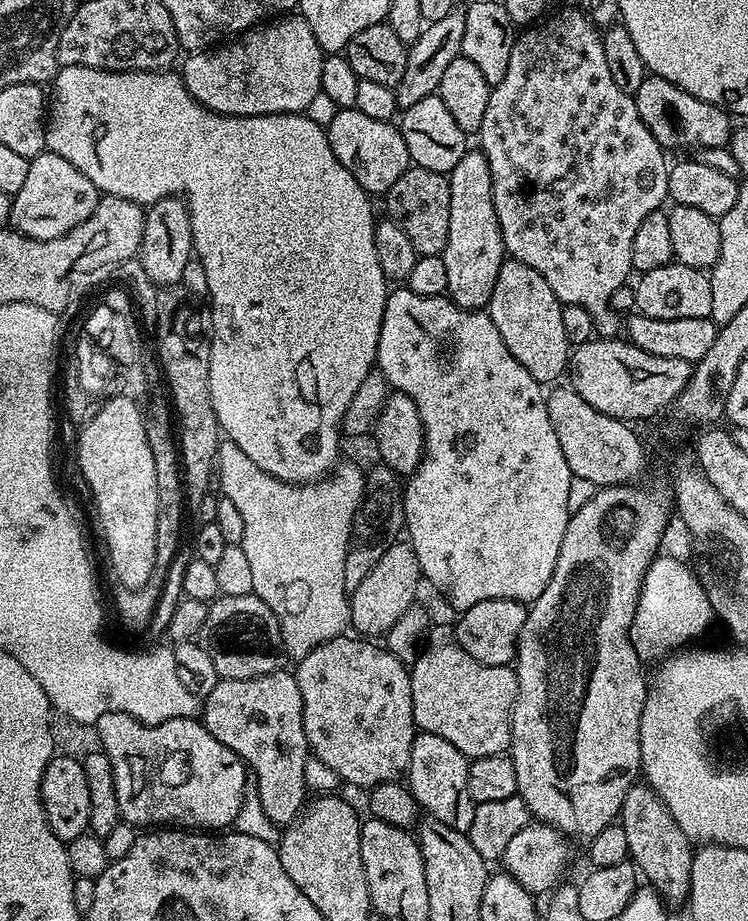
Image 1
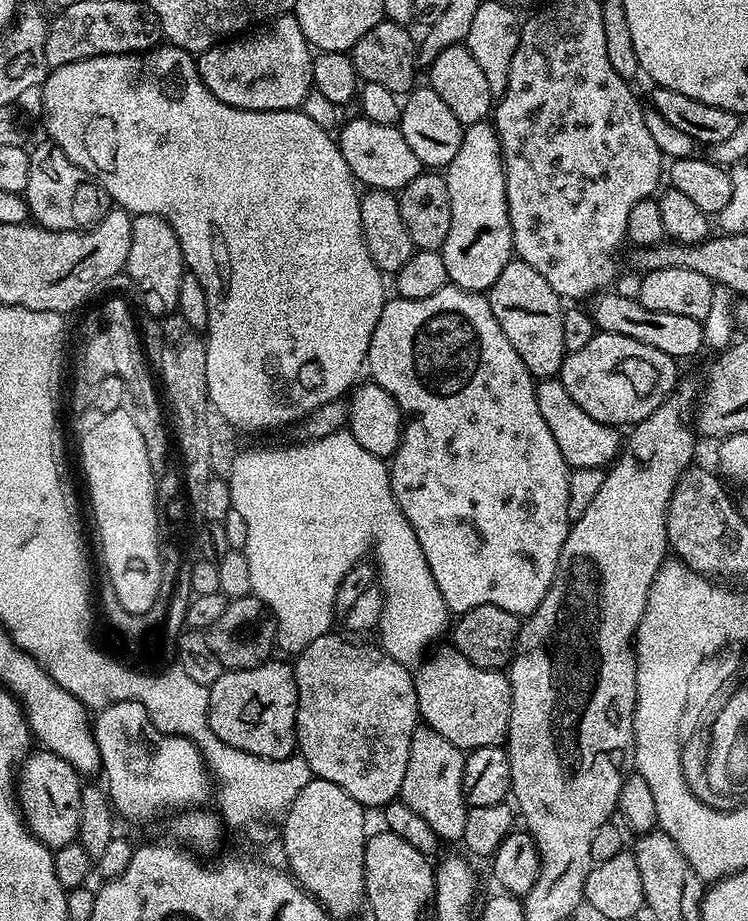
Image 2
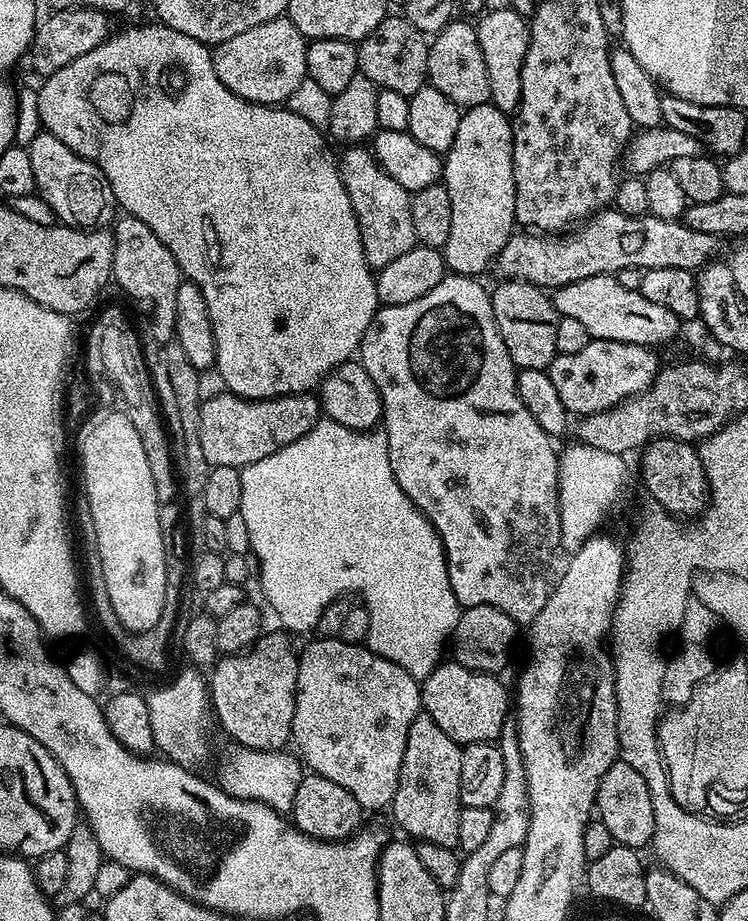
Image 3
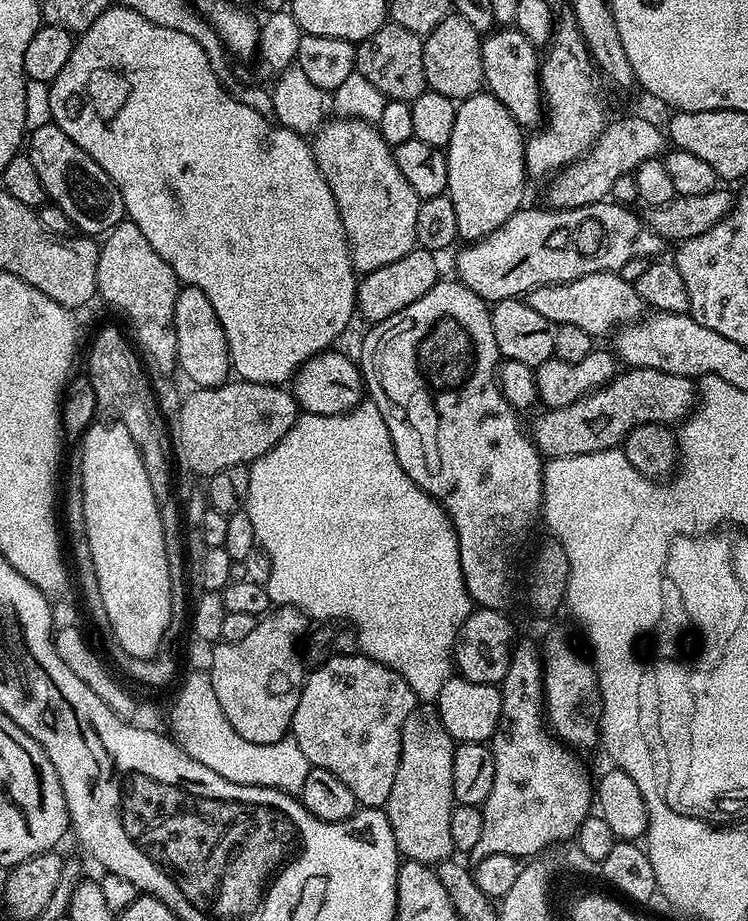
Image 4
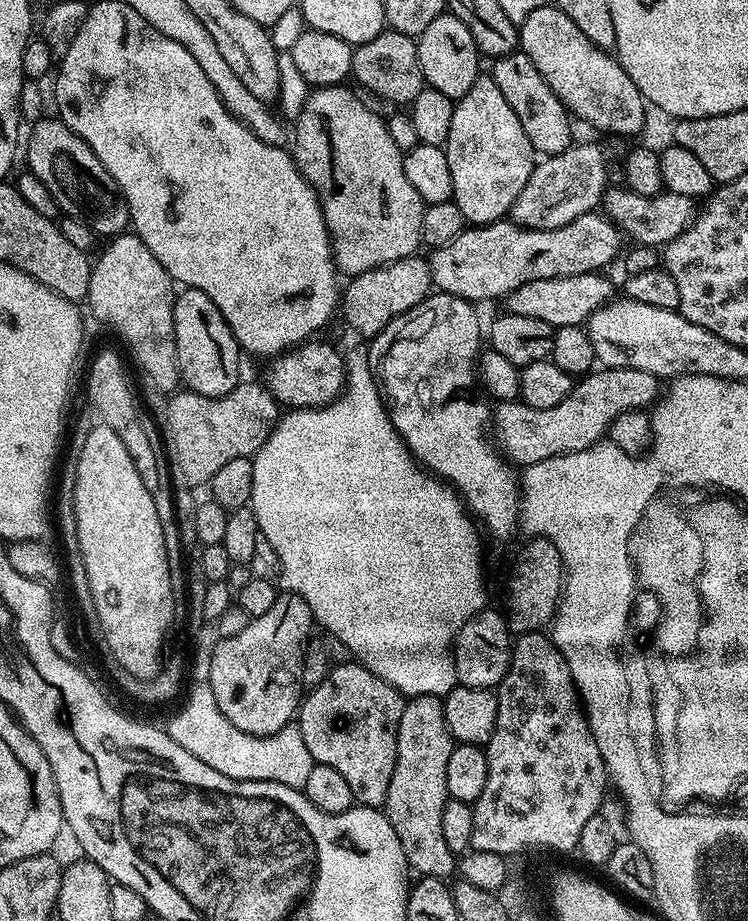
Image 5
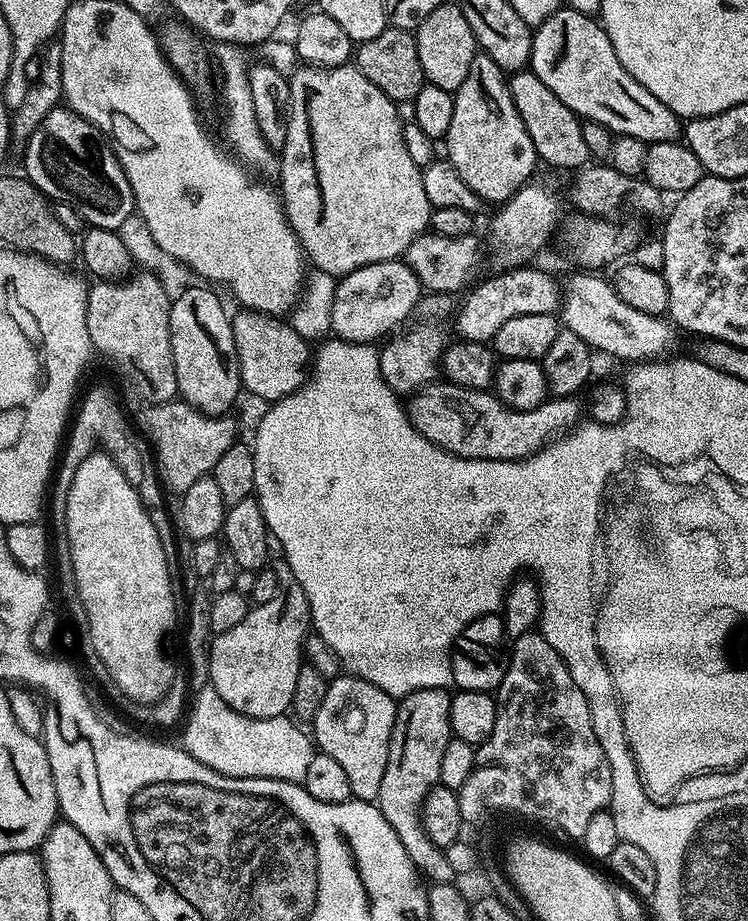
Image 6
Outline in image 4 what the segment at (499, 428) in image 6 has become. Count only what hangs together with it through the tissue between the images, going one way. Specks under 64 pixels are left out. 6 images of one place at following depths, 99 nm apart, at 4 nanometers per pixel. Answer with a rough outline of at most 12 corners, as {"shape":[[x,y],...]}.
{"shape":[[628,368],[541,411],[544,458],[620,448],[638,426],[683,421],[687,376]]}

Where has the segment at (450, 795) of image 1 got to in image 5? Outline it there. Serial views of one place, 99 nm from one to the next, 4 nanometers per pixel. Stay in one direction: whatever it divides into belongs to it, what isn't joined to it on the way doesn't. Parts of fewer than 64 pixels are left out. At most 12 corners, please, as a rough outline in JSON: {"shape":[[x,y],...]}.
{"shape":[[413,696],[398,722],[384,817],[409,869],[447,881],[446,762],[439,696]]}

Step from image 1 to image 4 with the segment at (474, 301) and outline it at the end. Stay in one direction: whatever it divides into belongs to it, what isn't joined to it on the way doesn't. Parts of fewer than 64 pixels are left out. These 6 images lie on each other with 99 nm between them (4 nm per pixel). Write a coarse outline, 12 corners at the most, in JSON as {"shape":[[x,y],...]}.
{"shape":[[487,91],[446,149],[464,242],[524,200],[525,133]]}

